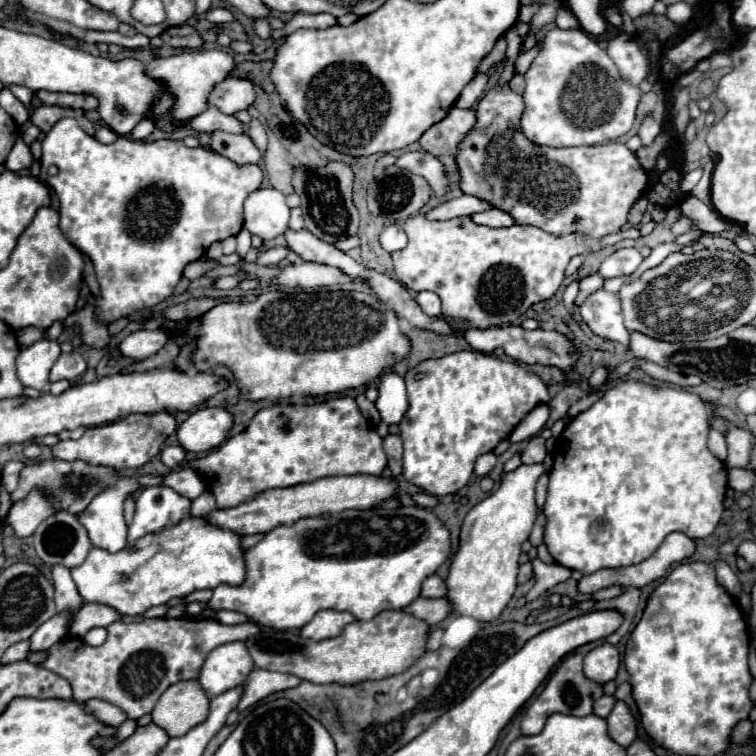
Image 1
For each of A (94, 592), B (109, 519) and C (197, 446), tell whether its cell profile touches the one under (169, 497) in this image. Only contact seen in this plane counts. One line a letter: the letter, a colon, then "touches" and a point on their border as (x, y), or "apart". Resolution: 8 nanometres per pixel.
A: touches (157, 531)
B: touches (147, 486)
C: apart

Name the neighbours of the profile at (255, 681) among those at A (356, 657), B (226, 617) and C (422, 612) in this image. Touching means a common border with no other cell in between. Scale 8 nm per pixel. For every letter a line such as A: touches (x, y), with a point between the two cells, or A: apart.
A: touches (279, 671)
B: apart
C: apart

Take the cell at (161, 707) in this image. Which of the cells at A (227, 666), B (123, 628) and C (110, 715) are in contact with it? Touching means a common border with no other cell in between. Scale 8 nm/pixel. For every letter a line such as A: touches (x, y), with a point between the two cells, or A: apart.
A: touches (202, 689)
B: touches (168, 687)
C: apart

